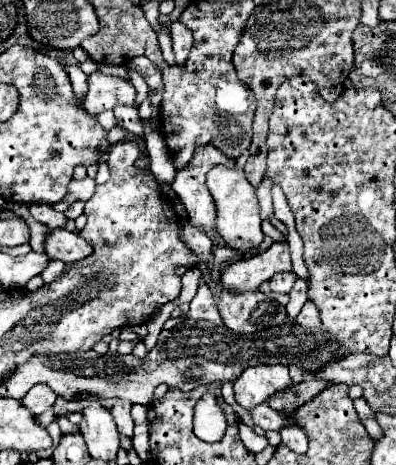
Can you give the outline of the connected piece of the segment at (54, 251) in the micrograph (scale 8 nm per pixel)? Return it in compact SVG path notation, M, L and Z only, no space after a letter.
M66 229L50 231L44 249L52 259L58 259L62 263L74 263L92 253L92 245L88 241L84 241L78 233L70 233Z

